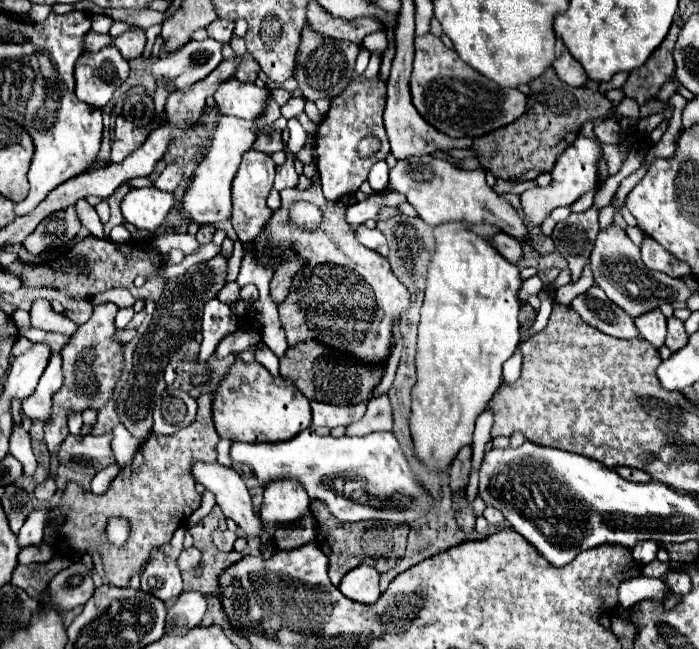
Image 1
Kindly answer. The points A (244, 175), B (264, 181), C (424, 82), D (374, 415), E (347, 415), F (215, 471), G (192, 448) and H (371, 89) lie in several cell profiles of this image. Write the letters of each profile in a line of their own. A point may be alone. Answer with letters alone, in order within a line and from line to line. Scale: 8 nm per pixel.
A B
C
D
E
F
G
H

